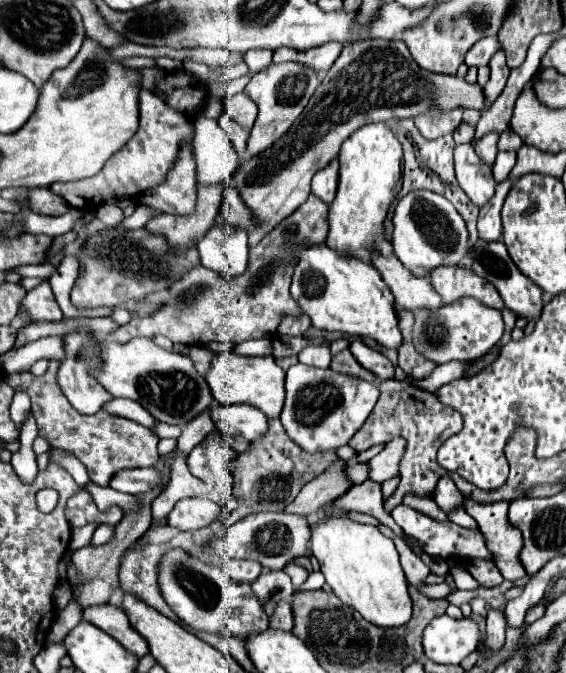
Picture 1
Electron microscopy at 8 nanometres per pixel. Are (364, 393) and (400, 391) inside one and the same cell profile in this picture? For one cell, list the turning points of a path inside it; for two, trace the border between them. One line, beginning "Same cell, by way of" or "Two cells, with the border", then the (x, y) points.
Two cells, with the border (333, 370), (340, 372), (340, 374), (347, 374), (367, 380), (380, 391), (377, 404), (372, 410), (371, 416), (368, 416), (364, 425), (356, 432)

